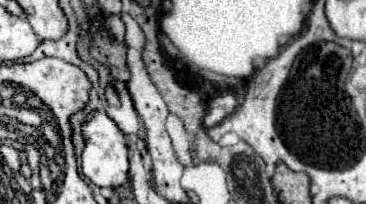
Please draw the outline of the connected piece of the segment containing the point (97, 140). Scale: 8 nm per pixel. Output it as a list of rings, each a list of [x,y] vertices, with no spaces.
[[[93,111],[91,119],[81,125],[81,135],[85,139],[85,147],[81,153],[81,169],[83,175],[95,183],[97,187],[119,187],[127,181],[129,161],[127,161],[127,141],[123,131],[117,127],[113,119],[109,119],[103,111]]]

